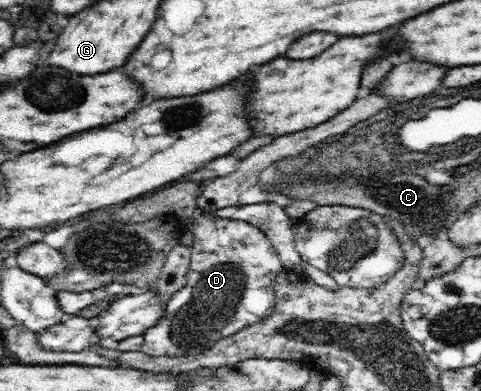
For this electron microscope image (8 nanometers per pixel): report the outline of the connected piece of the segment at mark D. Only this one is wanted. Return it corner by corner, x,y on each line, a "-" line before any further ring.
204,217
191,225
193,243
186,282
166,303
157,325
147,329
141,351
151,356
197,355
245,327
263,321
275,305
275,279
282,262
257,227
242,220

